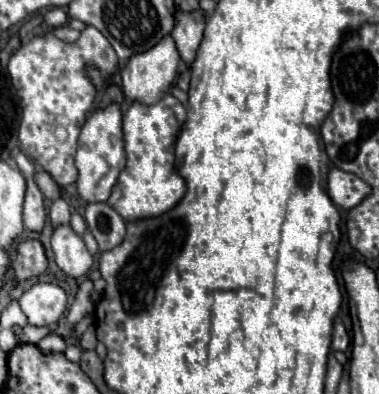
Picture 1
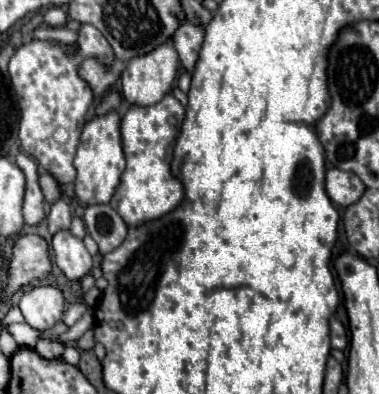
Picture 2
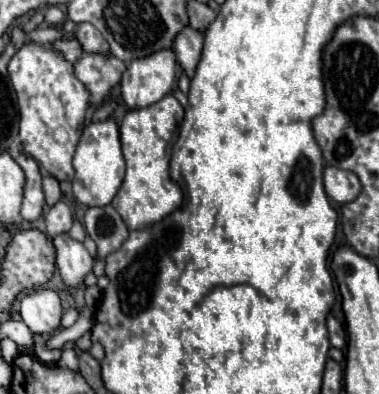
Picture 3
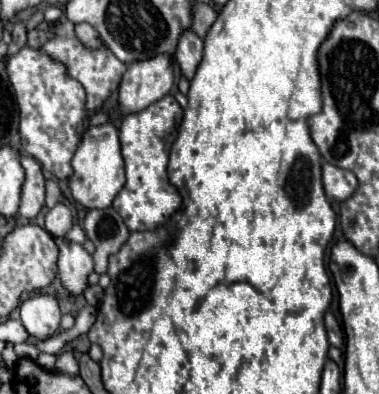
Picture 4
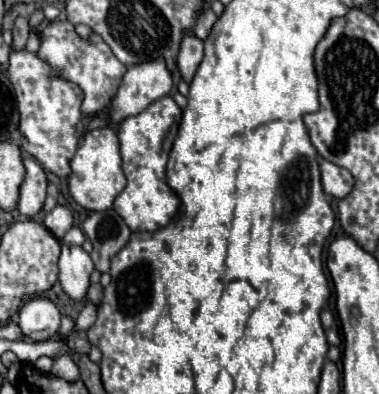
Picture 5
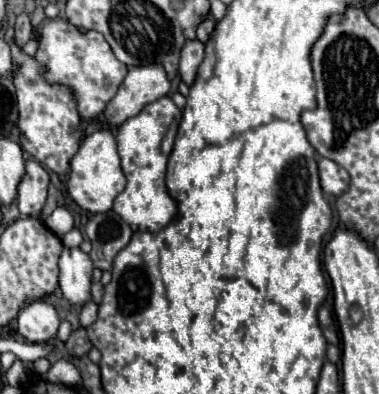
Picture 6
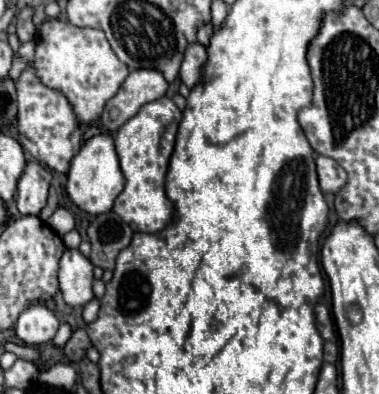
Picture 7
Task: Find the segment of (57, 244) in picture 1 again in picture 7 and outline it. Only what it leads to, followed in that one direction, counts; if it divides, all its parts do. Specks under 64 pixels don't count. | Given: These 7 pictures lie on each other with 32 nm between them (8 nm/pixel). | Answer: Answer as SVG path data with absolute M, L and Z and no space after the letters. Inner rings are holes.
M66 250L60 260L60 292L64 296L64 302L72 308L84 306L94 298L92 292L92 264L86 256L80 254L80 250Z

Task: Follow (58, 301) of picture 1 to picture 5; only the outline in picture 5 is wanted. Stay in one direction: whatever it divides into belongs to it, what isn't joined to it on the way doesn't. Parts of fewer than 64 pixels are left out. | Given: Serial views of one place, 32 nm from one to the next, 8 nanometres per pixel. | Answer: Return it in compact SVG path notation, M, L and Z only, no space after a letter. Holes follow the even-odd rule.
M32 298L18 312L18 326L26 338L32 342L50 340L58 334L60 312L56 304L48 298Z

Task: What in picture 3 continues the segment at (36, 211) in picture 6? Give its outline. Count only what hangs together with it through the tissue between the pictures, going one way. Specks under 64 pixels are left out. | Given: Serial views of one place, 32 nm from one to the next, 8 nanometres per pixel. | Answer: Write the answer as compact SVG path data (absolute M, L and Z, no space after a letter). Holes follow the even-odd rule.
M20 154L18 156L18 164L22 166L24 174L26 174L26 184L24 184L24 198L22 198L22 218L32 222L36 220L42 210L44 210L44 190L42 190L42 174L40 168L36 164L36 160L32 160L32 156Z

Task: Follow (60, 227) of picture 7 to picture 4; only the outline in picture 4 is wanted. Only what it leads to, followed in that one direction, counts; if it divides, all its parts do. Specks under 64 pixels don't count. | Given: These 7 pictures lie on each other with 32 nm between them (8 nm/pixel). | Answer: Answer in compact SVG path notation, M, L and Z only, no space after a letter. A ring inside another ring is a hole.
M56 204L48 214L46 214L46 230L54 238L62 238L70 228L72 228L72 214L64 204Z

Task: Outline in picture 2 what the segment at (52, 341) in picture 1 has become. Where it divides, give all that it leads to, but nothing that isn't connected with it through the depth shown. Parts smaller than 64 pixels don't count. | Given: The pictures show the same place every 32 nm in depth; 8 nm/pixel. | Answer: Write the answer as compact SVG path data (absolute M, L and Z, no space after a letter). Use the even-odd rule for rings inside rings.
M40 338L34 346L34 350L44 358L44 360L54 360L54 358L60 358L62 352L64 352L64 346L62 344L56 344L48 338Z

